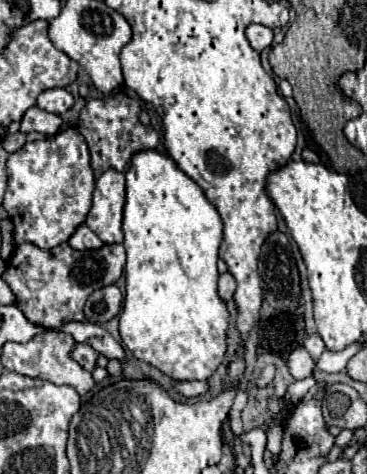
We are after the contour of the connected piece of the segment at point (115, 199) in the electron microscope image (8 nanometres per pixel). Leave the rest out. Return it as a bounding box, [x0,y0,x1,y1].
[86,170,126,244]

